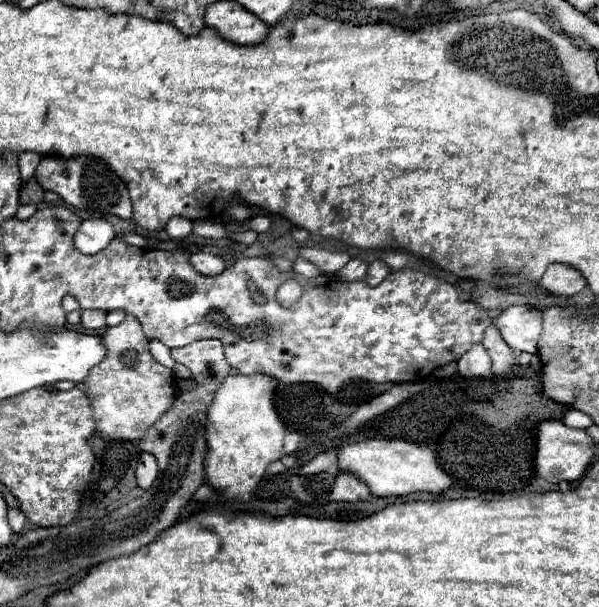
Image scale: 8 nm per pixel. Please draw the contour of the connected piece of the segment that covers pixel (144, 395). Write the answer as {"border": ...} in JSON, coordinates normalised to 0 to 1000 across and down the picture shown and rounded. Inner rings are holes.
{"border":[[[210,519],[200,535],[180,539],[170,552],[170,562],[180,575],[180,588],[160,608],[150,608],[137,631],[157,680],[160,713],[180,727],[234,727],[244,707],[260,697],[267,684],[277,680],[290,664],[290,614],[257,595],[247,578],[247,558],[220,519]]]}

